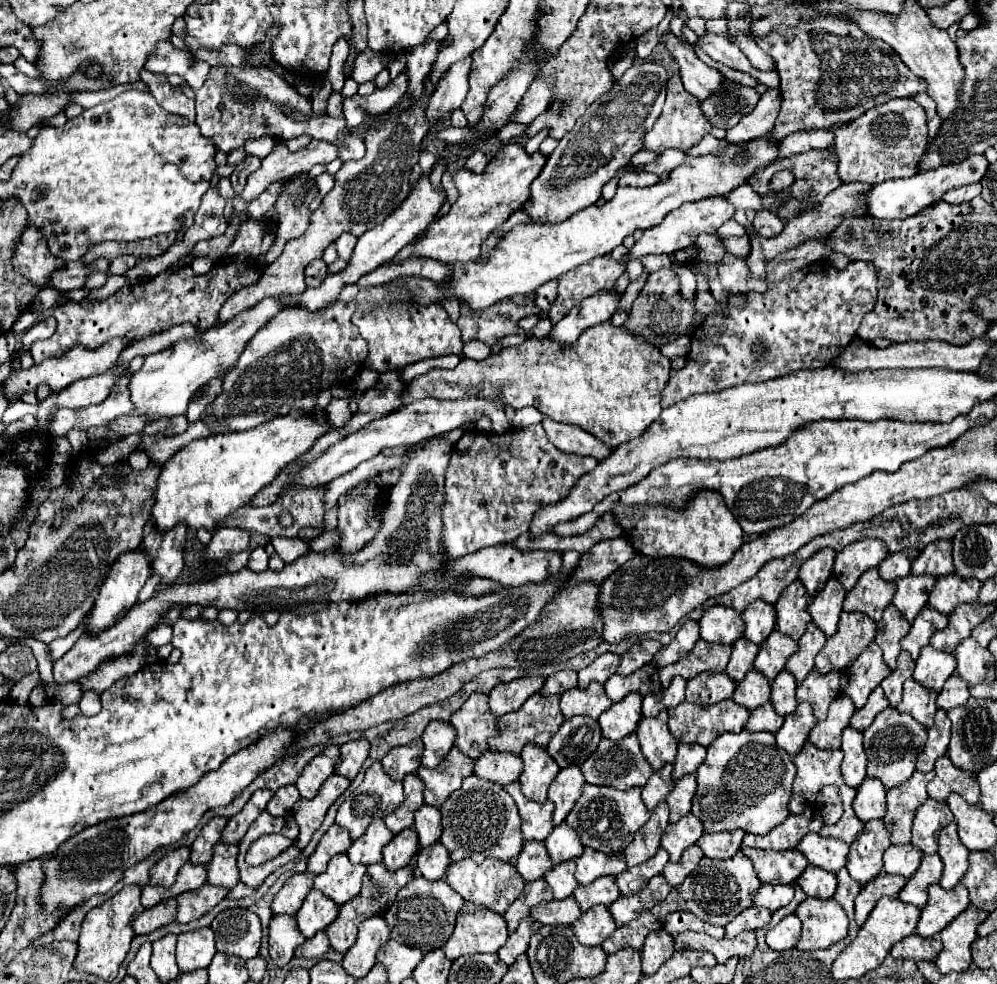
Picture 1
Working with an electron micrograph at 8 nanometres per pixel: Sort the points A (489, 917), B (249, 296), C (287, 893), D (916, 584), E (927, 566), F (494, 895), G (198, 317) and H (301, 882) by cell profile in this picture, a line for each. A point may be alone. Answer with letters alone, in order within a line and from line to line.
A
B
C H
D
E
F
G

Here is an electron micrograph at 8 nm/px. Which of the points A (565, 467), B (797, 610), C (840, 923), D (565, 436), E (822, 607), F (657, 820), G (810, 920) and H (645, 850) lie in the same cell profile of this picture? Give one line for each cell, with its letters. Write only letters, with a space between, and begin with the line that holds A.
A
B
C G
D
E
F H

